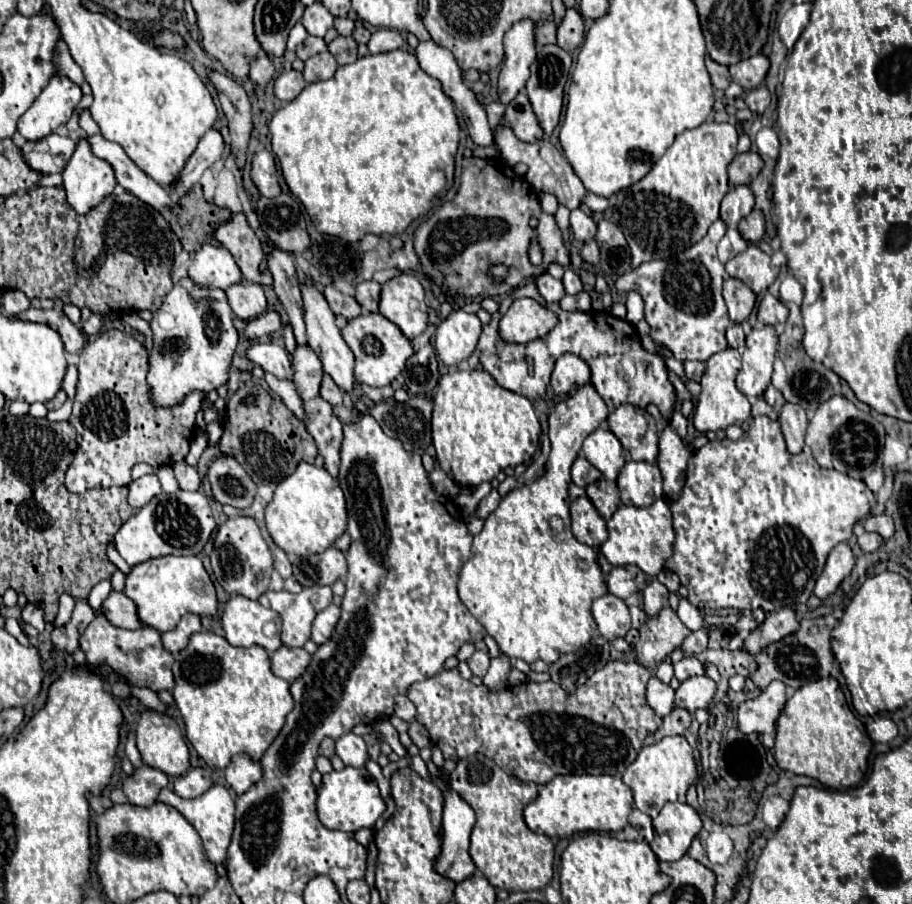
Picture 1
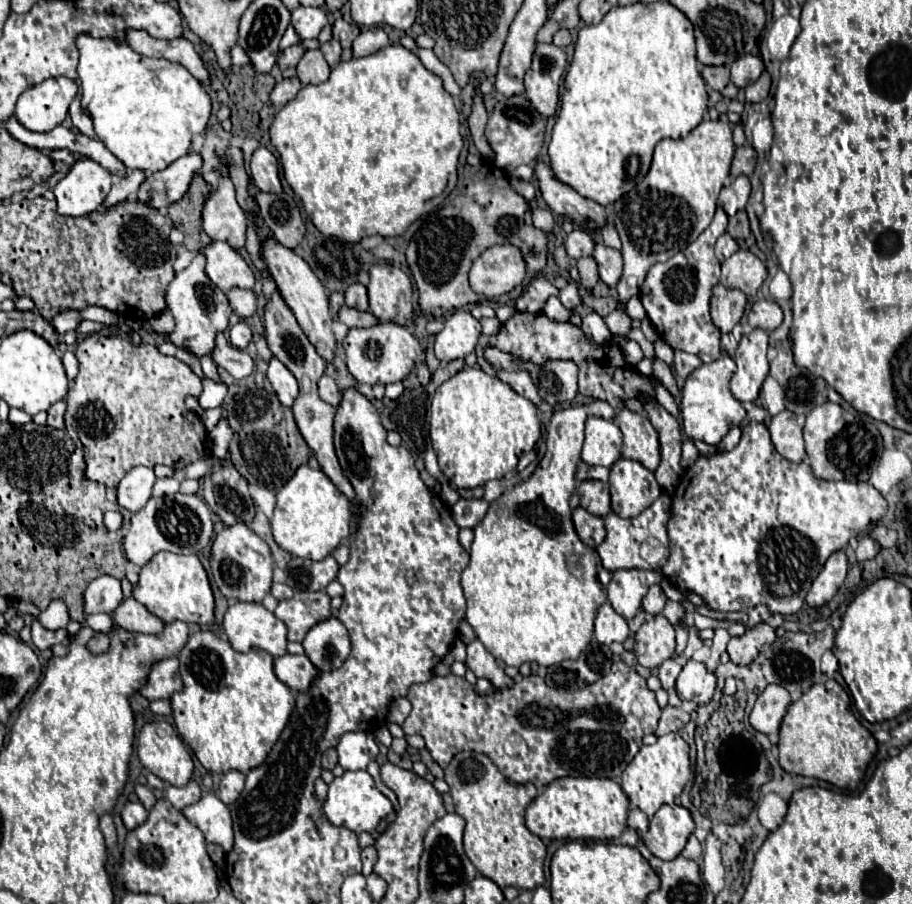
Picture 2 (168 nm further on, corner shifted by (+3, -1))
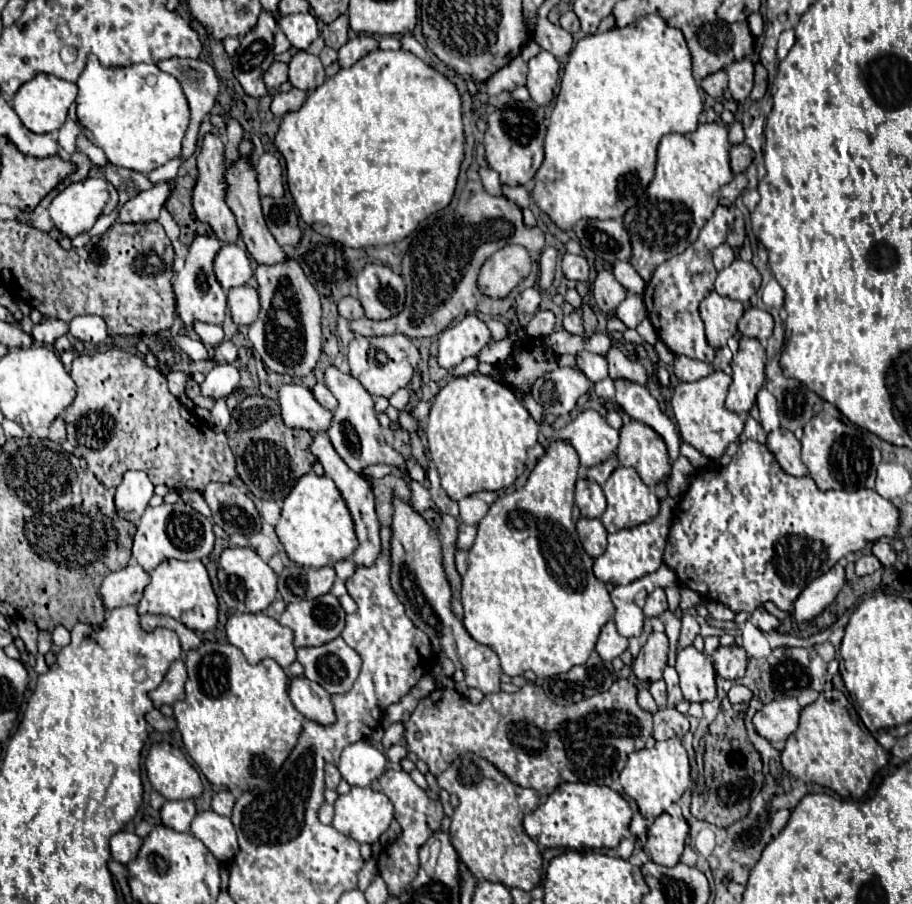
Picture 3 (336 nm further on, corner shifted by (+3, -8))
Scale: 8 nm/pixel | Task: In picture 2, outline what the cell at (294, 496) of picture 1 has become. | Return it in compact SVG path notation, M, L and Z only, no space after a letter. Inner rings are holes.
M302 465L294 477L278 491L278 503L270 523L274 539L284 551L294 557L320 561L350 535L350 519L350 503L336 489L336 485L320 469Z

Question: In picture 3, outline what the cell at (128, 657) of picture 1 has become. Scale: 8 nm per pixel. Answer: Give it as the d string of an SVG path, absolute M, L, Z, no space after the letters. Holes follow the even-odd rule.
M176 660L168 668L168 672L162 680L162 686L158 686L156 690L152 690L148 694L150 700L154 702L154 708L160 708L164 704L172 706L180 698L184 698L184 682L186 682L186 666L182 660Z

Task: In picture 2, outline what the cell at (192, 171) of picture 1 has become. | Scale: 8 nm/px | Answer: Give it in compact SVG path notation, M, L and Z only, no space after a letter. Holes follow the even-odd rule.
M196 153L184 155L170 163L164 171L156 171L144 179L138 189L138 201L150 207L168 207L170 203L182 199L188 191L192 175L202 167L202 159Z

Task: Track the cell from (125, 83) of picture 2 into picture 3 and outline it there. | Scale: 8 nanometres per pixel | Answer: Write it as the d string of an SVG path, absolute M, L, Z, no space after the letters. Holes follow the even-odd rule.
M94 54L88 56L86 68L78 78L78 98L76 98L76 118L78 124L88 130L88 140L100 146L108 158L108 162L148 174L168 160L178 158L182 154L182 138L186 134L190 122L190 108L188 100L182 92L180 82L172 76L162 72L156 64L132 64L126 67L105 68L100 66Z

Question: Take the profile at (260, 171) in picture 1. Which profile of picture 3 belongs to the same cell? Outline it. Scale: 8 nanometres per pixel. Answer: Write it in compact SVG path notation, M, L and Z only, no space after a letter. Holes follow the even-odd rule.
M262 154L258 164L258 186L262 196L272 196L272 198L282 198L284 186L282 186L282 168L276 156L272 154Z

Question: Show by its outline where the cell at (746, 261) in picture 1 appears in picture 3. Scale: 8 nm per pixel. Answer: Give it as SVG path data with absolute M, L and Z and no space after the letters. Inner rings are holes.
M736 258L730 266L720 270L716 278L716 292L720 296L746 302L760 288L760 272L752 262L744 262Z

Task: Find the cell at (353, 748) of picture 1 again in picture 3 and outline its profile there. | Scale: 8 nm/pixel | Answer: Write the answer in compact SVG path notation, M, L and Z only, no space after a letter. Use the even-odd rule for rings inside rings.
M366 740L354 742L342 750L338 770L350 786L370 786L386 768L384 754Z

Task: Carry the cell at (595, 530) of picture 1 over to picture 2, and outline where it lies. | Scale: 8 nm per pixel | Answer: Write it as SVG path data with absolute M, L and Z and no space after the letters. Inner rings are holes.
M578 507L578 509L574 509L572 519L574 519L576 533L578 533L578 537L582 539L584 545L596 549L596 547L604 541L604 537L606 537L606 529L604 529L604 521L602 521L602 517L590 515L586 509Z

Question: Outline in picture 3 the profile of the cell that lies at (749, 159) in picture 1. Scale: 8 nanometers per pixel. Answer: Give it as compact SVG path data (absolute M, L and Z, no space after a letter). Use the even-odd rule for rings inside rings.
M738 144L738 146L732 146L730 150L730 164L732 164L732 172L734 174L740 174L744 172L750 164L752 164L752 148L746 146L746 144Z

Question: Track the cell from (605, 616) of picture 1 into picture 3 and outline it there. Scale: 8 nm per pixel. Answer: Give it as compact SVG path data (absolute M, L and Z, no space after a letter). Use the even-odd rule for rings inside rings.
M608 620L598 636L596 642L596 652L604 658L604 660L612 660L616 656L620 656L624 650L628 648L628 638L624 638L622 634L618 634L614 620Z

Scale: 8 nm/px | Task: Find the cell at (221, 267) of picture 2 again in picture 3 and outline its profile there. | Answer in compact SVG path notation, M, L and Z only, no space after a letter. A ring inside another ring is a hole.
M224 244L214 260L214 272L224 290L248 284L252 278L252 266L246 250L236 244Z

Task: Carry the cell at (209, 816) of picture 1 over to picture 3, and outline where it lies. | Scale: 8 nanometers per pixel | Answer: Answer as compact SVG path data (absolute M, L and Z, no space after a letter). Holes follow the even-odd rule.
M214 810L198 812L190 826L190 832L204 842L204 846L214 854L220 864L228 864L238 852L236 830L230 818L220 816Z

